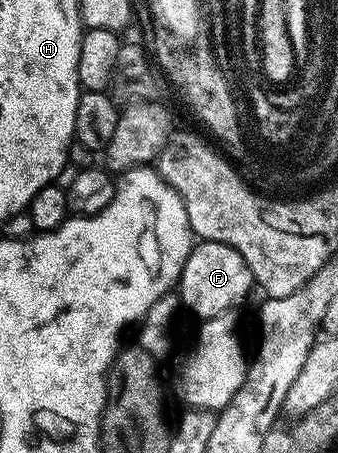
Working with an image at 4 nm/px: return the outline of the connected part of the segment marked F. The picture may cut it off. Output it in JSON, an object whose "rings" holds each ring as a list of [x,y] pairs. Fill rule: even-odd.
{"rings":[[[195,242],[190,251],[188,261],[184,265],[182,275],[176,284],[177,294],[180,296],[183,308],[187,312],[198,315],[199,320],[211,319],[225,311],[233,311],[246,299],[250,287],[255,286],[252,273],[240,257],[236,249],[223,243]]]}

